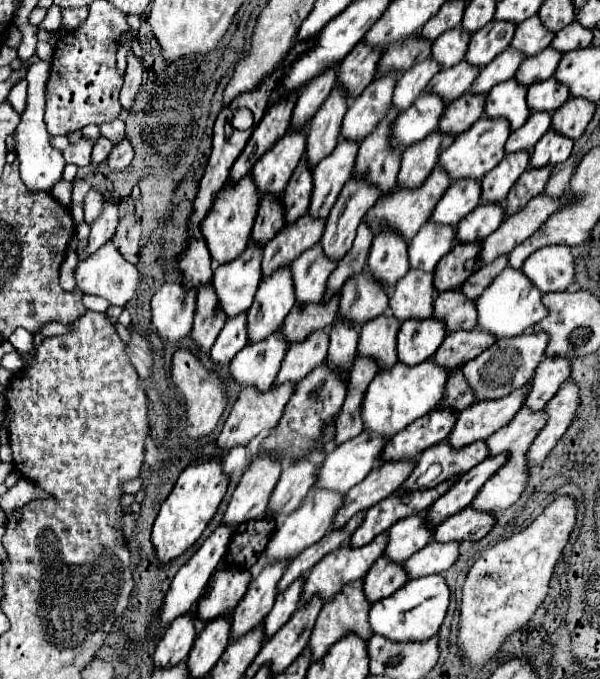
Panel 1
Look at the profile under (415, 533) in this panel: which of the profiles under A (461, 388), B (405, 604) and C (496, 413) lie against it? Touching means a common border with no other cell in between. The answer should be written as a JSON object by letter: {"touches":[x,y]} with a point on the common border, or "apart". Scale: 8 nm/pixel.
{"A":"apart","B":"apart","C":"apart"}

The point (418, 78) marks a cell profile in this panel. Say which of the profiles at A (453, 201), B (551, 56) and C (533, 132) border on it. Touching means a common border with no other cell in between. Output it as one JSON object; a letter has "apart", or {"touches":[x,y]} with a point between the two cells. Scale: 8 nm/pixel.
{"A":"apart","B":"apart","C":"apart"}

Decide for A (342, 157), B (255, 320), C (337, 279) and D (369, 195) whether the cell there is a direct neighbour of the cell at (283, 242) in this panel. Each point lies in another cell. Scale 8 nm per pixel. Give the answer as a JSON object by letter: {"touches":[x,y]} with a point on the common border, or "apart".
{"A":{"touches":[315,217]},"B":{"touches":[275,271]},"C":"apart","D":{"touches":[322,231]}}

